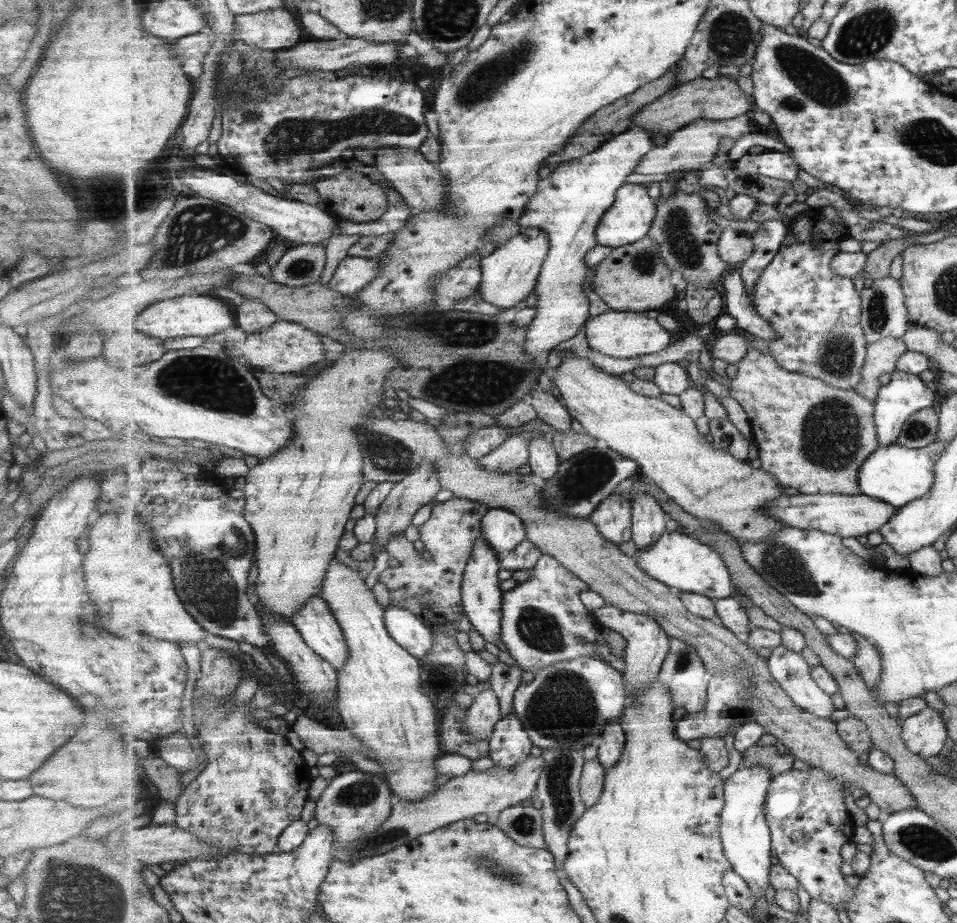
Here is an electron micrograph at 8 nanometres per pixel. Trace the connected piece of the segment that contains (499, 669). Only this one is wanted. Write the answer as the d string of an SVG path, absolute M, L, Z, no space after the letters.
M497 662L492 666L492 675L489 678L494 693L499 697L503 716L512 713L515 691L521 684L522 668L519 665L507 666Z

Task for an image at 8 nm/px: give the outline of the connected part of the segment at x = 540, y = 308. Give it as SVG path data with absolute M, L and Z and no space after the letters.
M633 127L628 132L614 136L609 142L603 143L592 153L581 158L560 164L549 178L539 182L539 192L535 198L527 203L523 214L518 218L523 228L532 226L540 228L549 235L550 249L543 263L536 291L536 315L527 327L526 352L534 358L534 363L538 368L547 368L551 350L559 346L565 340L575 338L579 331L584 328L589 314L591 314L591 302L583 292L585 292L585 282L592 280L593 269L586 263L586 256L600 244L598 241L598 226L607 211L617 201L617 194L627 182L627 178L635 172L637 165L642 161L643 156L651 152L656 146L653 142L651 131L643 127Z

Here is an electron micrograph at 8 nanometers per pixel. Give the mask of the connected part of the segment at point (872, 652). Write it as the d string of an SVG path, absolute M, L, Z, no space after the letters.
M852 630L850 632L860 644L858 653L853 657L853 662L855 662L859 674L865 679L867 686L873 692L873 688L876 688L882 681L881 675L883 675L879 649L867 637L852 632Z

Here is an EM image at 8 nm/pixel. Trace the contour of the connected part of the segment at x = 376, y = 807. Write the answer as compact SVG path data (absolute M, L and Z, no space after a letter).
M358 770L336 774L316 802L316 820L332 828L336 842L349 844L386 824L393 811L394 797L393 789L382 774Z

